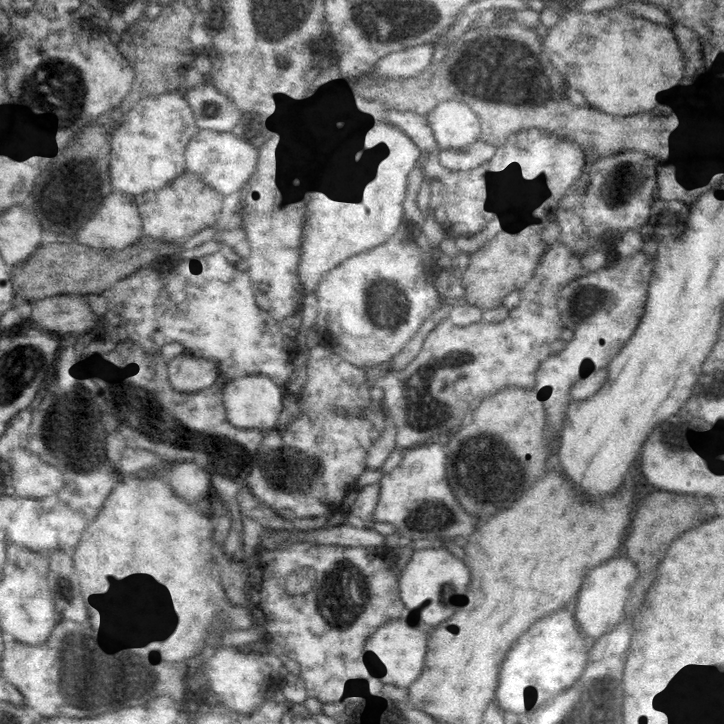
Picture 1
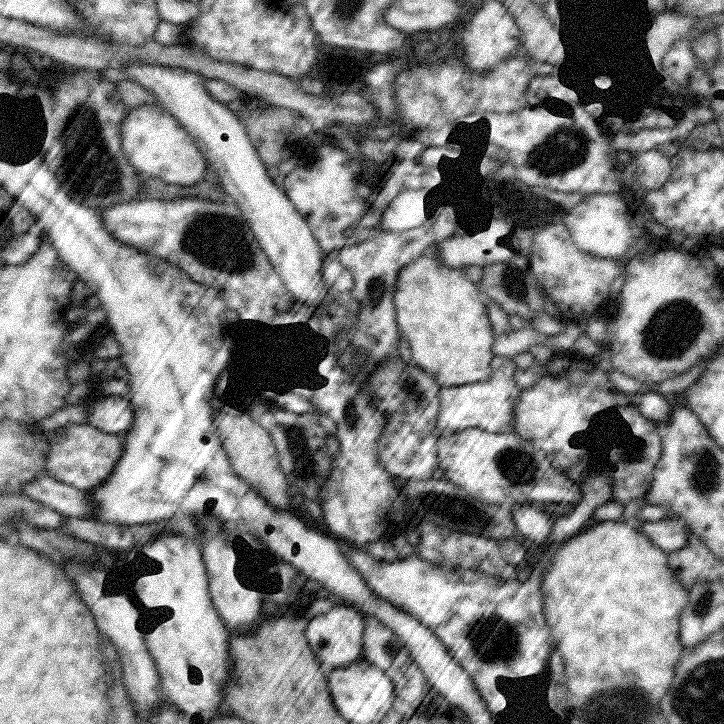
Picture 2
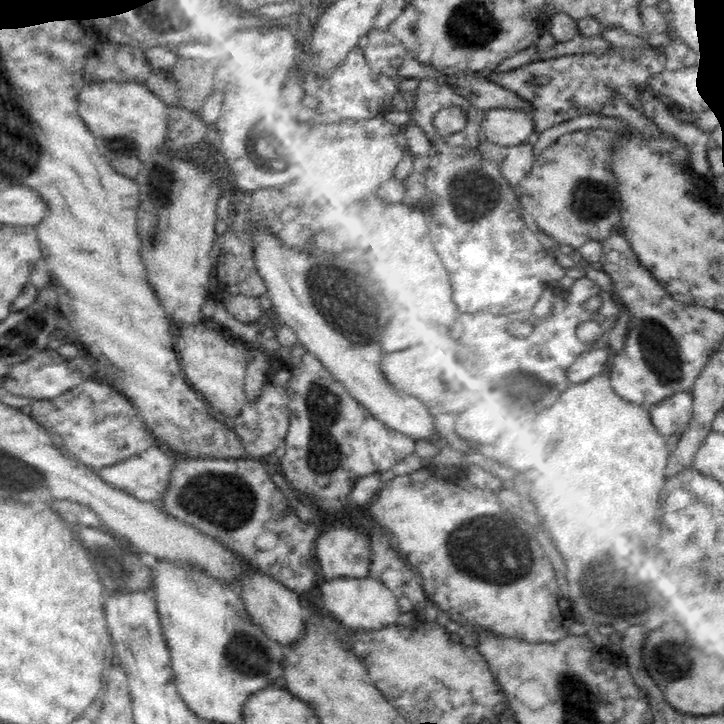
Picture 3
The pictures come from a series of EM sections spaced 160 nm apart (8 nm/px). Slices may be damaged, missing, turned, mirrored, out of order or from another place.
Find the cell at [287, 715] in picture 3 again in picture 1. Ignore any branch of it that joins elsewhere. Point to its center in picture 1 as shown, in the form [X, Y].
[549, 657]

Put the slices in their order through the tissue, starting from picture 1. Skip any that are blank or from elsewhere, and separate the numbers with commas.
1, 2, 3

